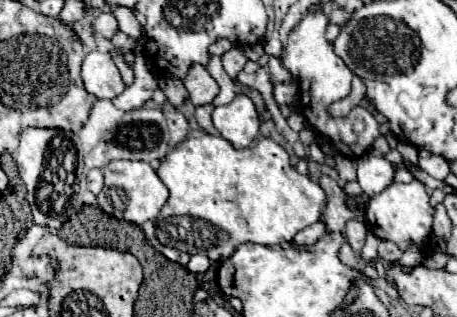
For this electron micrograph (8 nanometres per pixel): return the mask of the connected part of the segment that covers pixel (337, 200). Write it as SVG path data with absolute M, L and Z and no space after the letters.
M321 174L317 178L317 184L327 192L327 206L323 210L323 216L321 216L321 222L325 224L325 228L329 232L343 232L345 228L345 222L351 220L351 218L357 218L357 220L365 220L363 212L359 214L353 214L347 206L345 206L345 194L343 190L339 188L339 184L335 180L331 180L329 176Z

